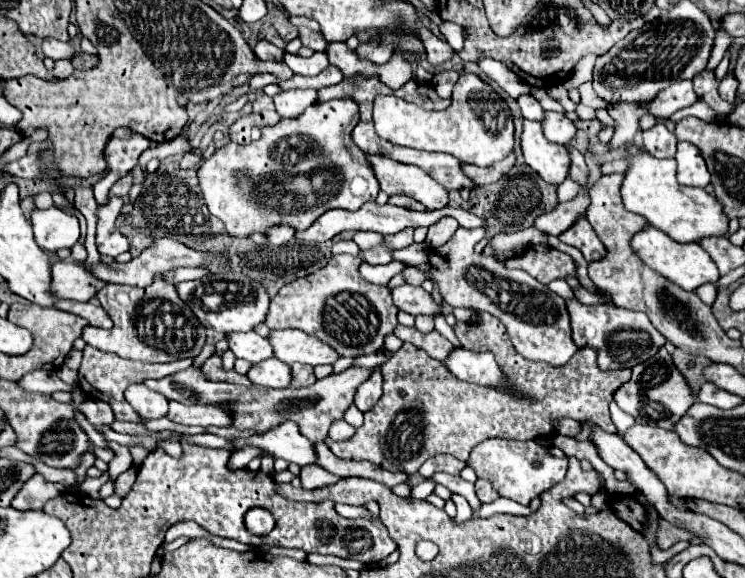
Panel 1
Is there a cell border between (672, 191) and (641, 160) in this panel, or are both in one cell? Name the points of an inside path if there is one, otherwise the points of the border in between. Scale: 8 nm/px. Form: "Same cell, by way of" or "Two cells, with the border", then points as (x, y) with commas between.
Same cell, by way of (661, 190)

